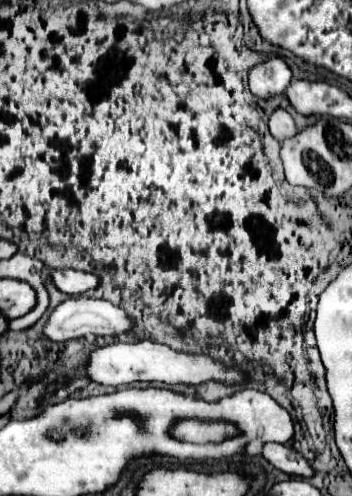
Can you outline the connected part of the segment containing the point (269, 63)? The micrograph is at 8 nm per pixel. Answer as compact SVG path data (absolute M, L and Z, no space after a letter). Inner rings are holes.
M272 56L252 66L248 72L250 92L260 98L266 98L270 94L282 94L290 84L290 80L292 80L292 72L280 56Z

